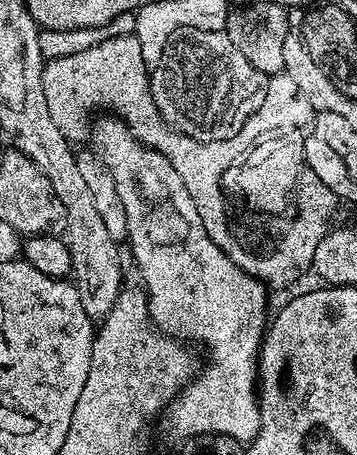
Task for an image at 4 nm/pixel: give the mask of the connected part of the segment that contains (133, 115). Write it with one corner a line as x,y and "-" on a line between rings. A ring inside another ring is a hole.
135,35
106,39
102,44
81,53
49,60
44,66
42,87
46,91
46,107
50,107
50,119
54,119
58,131
67,134
70,128
78,128
87,119
88,112
101,105
104,111
123,121
140,144
166,155
193,196
215,196
218,183
224,183
224,189
228,189
228,193
236,193
236,197
244,201
244,213
240,213
240,217
244,217
244,221
240,221
240,225
244,225
244,241
252,241
254,227
261,225
268,224
273,231
279,233
278,257
268,260
264,269
255,269
260,280
275,283
274,281
284,281
287,277
298,276
300,269
311,270
314,247
318,247
326,232
323,219
316,217
316,193
312,189
304,189
297,195
296,205
300,208
297,217
291,203
284,201
284,197
295,191
300,176
305,176
306,173
303,140
297,139
293,145
280,145
261,161
253,159
250,168
240,173
241,164
253,158
252,145
258,138
282,131
286,126
296,129
311,124
314,110
302,91
298,90
294,80
284,74
269,78
268,85
266,83
263,88
260,104
255,113
241,125
239,133
222,141
200,141
187,137
185,133
180,133
165,123
156,100
152,98
150,77
141,68
142,63
142,52
-
228,163
232,163
236,175
240,177
232,177
232,173
228,173
-
264,188
268,188
268,194
260,193

